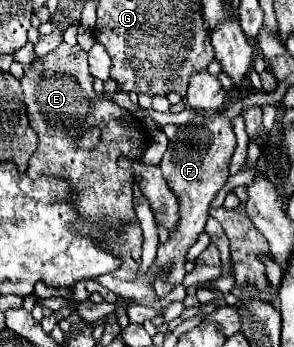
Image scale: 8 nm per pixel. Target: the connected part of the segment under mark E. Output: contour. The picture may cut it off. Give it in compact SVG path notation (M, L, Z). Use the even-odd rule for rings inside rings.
M61 43L53 53L49 53L47 57L37 59L31 65L25 65L25 77L21 79L21 87L25 93L25 105L27 105L27 115L29 115L29 123L35 129L35 133L39 135L39 147L33 153L31 161L29 161L29 169L27 169L27 177L33 181L41 175L47 177L59 177L59 179L71 179L71 199L69 203L73 205L73 209L79 213L79 219L73 223L73 229L81 235L89 235L95 241L101 241L101 247L107 249L109 253L117 255L121 259L121 279L123 281L131 281L141 265L141 243L143 243L143 233L141 227L137 223L137 217L133 213L133 171L131 169L123 169L117 165L119 157L127 157L127 159L139 159L149 145L149 135L143 127L143 123L139 119L133 119L133 115L121 107L117 107L111 101L101 99L95 89L93 89L93 75L89 75L89 65L87 65L87 53L77 45L71 47L67 43ZM87 127L101 127L101 141L97 143L95 149L87 151L83 147L79 147L79 139L81 133Z

